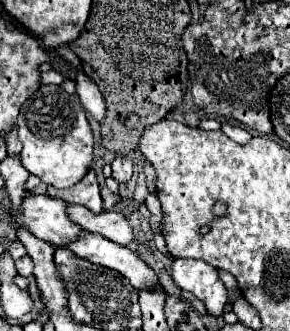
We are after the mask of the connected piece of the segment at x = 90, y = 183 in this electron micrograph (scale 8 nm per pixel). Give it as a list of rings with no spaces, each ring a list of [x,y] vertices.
[[[89,169],[87,175],[73,187],[69,189],[57,189],[57,187],[49,187],[47,193],[51,197],[59,197],[67,203],[75,203],[75,205],[83,205],[87,209],[91,209],[93,213],[101,213],[101,193],[99,193],[99,183],[95,177],[95,171]]]

